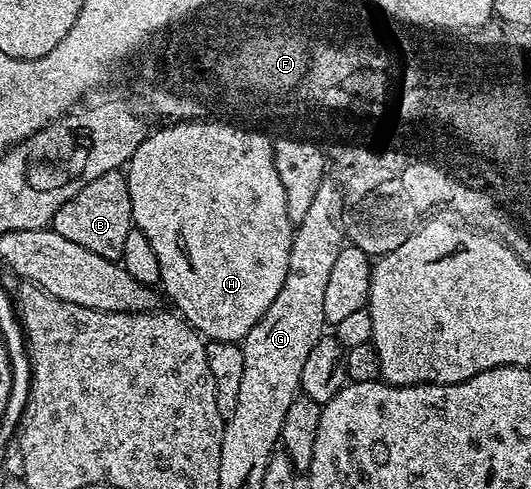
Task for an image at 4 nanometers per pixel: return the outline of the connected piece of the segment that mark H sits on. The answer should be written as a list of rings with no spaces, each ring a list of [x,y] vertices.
[[[193,121],[171,123],[159,126],[159,131],[151,130],[146,139],[132,153],[130,162],[124,168],[128,181],[128,197],[132,197],[132,217],[134,227],[148,237],[152,250],[156,252],[156,261],[160,261],[158,283],[166,290],[168,298],[174,302],[173,310],[185,319],[199,335],[210,341],[228,341],[238,343],[268,313],[268,305],[276,301],[276,293],[284,285],[284,277],[290,272],[290,250],[294,240],[295,224],[288,217],[288,201],[284,199],[284,185],[280,185],[280,176],[276,173],[274,144],[271,136],[261,135],[258,131],[249,131],[249,126],[233,127],[230,121]]]

